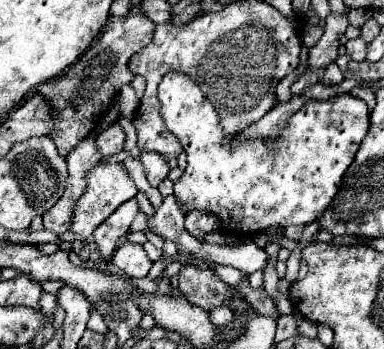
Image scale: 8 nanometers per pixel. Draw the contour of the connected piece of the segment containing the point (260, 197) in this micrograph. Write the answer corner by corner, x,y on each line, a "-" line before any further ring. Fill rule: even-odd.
166,73
158,87
158,99
162,105
160,115
164,123
168,125
170,133
178,137
184,151
188,153
188,167
184,175
174,183
174,197
178,205
186,213
194,209
216,215
222,223
222,231
236,233
240,237
242,233
248,235
254,231
264,231
270,225
284,229
290,225
306,225
314,219
320,219
320,215
328,209
328,205
340,191
342,177
350,167
368,129
368,107
362,99
356,99
352,95
336,95
326,101
306,99
306,103
288,117
276,139
240,135
224,137
216,107
208,101
206,95
202,95
196,81
192,81
184,73

